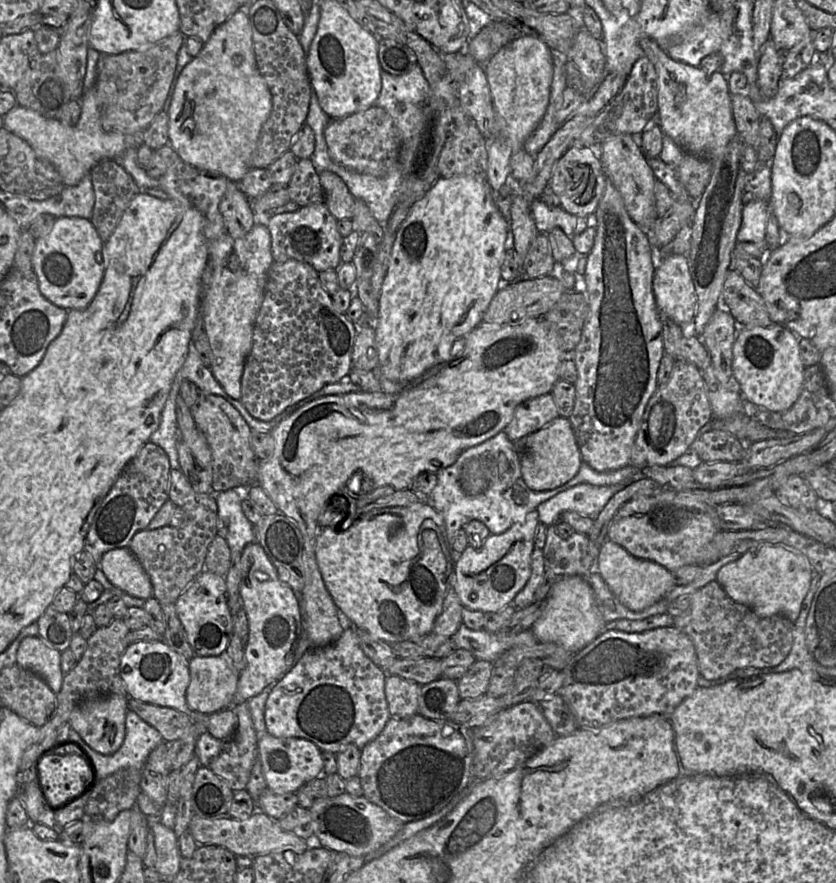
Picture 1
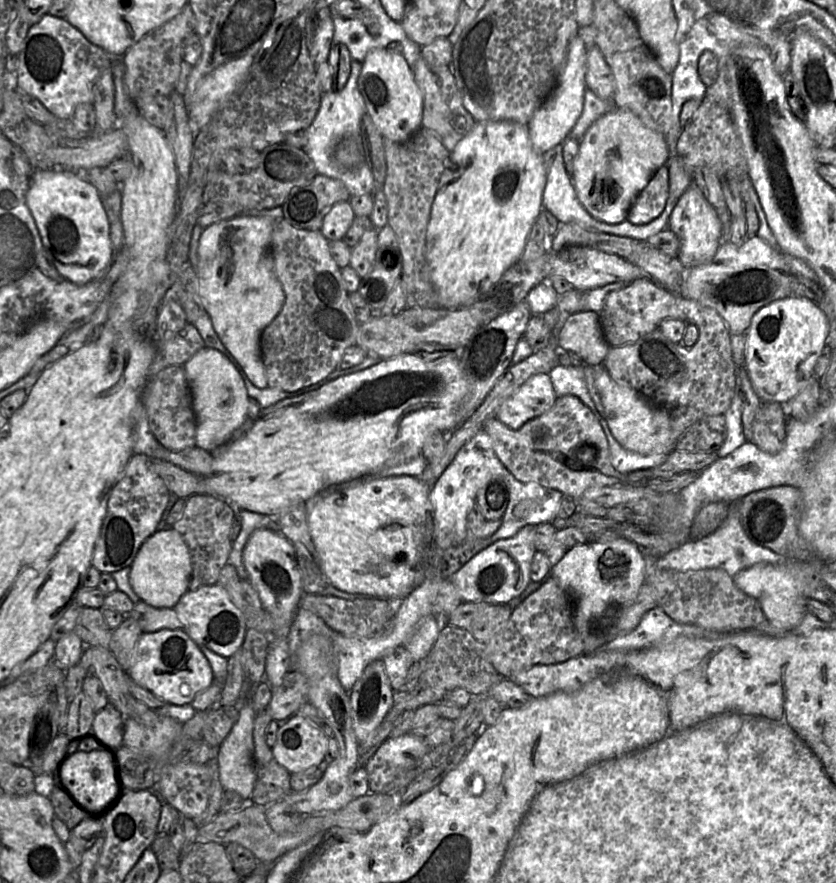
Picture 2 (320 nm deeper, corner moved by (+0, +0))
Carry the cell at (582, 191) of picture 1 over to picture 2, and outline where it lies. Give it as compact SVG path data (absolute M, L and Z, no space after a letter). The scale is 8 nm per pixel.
M614 106L598 118L580 140L572 174L577 198L593 218L610 224L620 223L627 219L635 198L647 186L652 175L666 165L668 159L668 146L660 132L645 126L632 112Z

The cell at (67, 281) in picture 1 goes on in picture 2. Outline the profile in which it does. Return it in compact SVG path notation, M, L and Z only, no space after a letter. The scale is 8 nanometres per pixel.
M36 169L31 175L31 182L26 194L27 206L34 218L39 234L41 236L43 245L50 259L57 269L57 271L68 281L83 285L94 279L96 279L113 261L115 251L110 237L110 221L105 211L102 202L102 196L98 192L97 188L87 179L82 179L77 171L64 171L64 170L48 170L48 169Z

